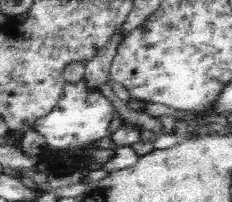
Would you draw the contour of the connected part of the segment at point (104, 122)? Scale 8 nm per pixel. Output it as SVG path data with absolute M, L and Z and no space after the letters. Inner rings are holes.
M85 77L77 82L65 82L61 97L57 99L54 106L49 114L34 122L35 129L47 139L49 147L57 147L65 151L69 151L69 147L95 149L93 141L111 136L113 132L122 127L115 107L99 90L89 89Z

